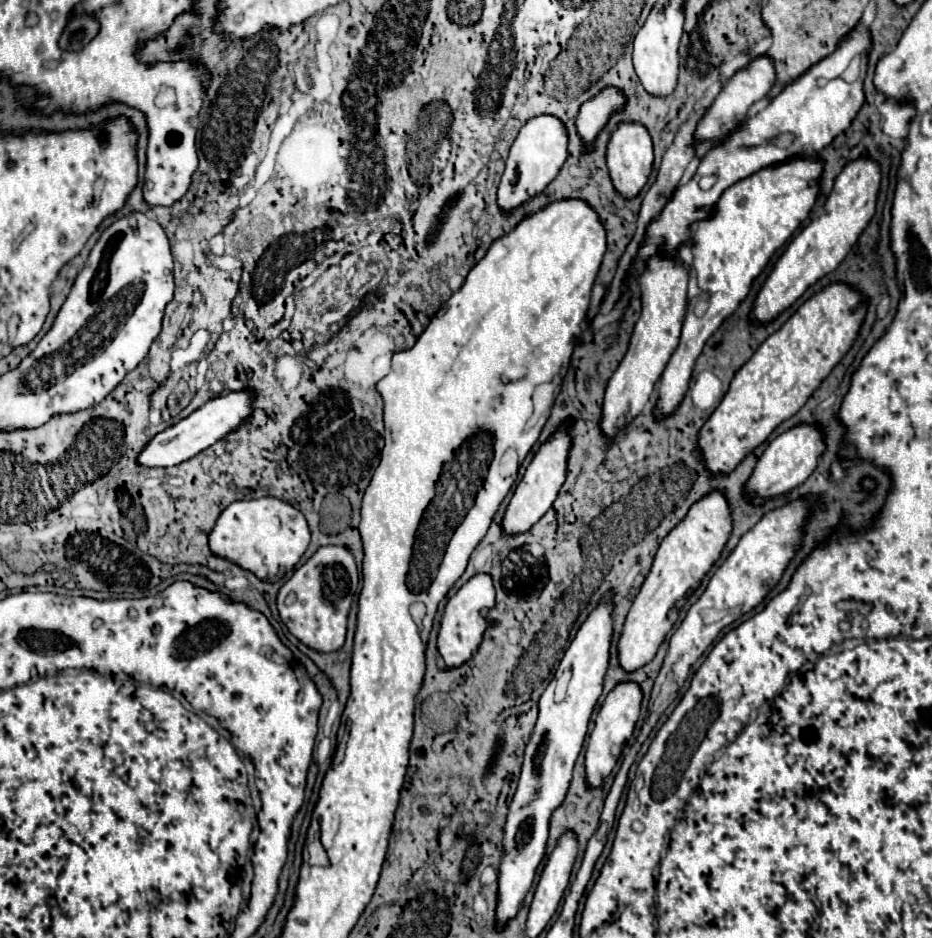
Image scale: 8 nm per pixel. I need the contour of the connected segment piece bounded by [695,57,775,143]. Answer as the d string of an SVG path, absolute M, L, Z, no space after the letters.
M757 57L757 59L751 59L745 67L737 69L733 73L733 77L729 79L723 79L721 83L721 91L719 95L713 99L707 115L699 121L697 125L697 139L699 141L721 141L725 135L721 133L721 127L725 121L731 121L731 119L739 119L743 117L749 107L761 99L765 99L769 93L771 93L771 87L775 83L775 69L773 69L773 63L769 57Z

